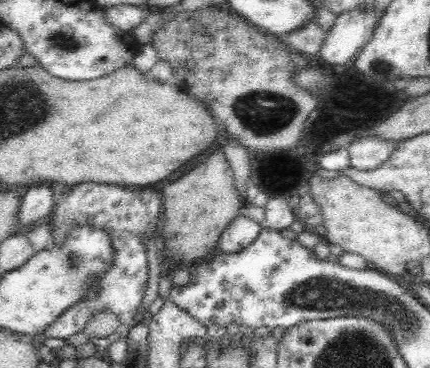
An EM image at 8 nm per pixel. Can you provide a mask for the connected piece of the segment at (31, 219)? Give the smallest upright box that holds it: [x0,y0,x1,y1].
[16,183,55,229]

